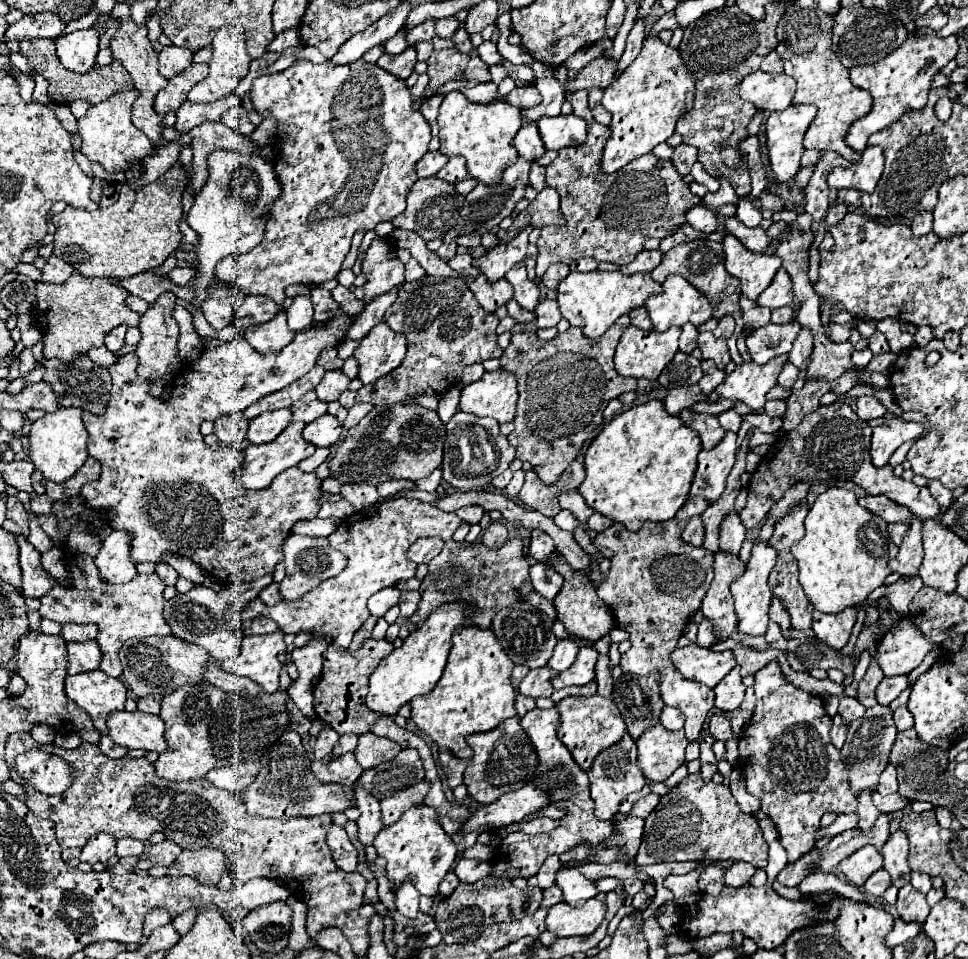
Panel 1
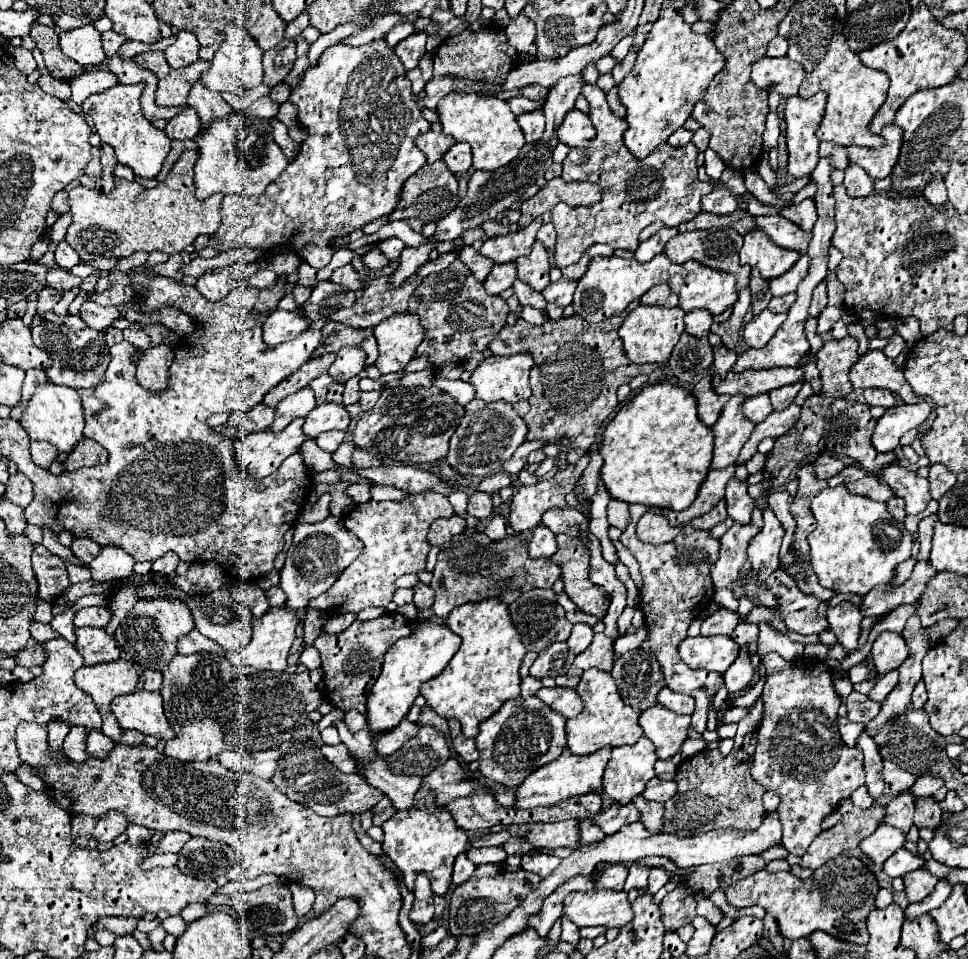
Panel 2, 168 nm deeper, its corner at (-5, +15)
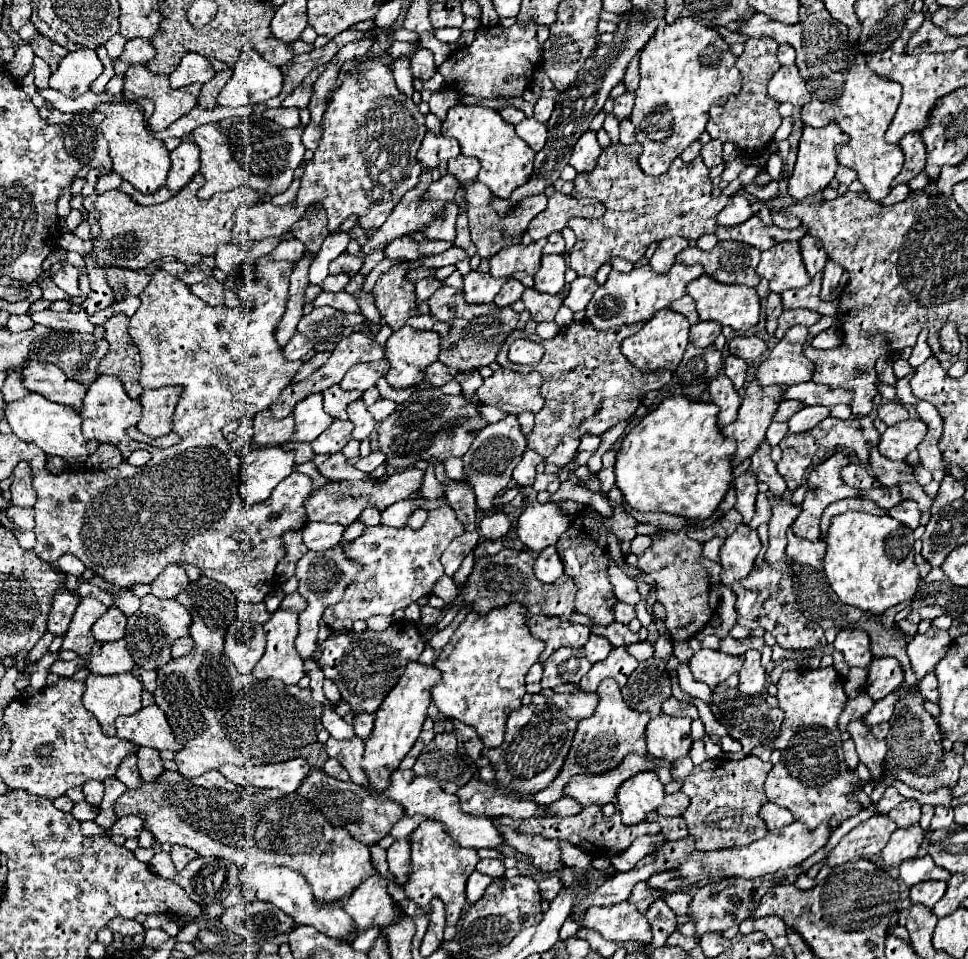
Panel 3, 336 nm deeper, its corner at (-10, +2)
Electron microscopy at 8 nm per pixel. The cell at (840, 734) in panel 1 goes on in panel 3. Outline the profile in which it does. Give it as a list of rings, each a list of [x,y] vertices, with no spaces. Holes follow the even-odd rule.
[[[846,740],[844,742],[844,758],[846,758],[846,764],[850,768],[856,768],[858,764],[858,754],[856,754],[856,748],[854,748],[854,742],[852,740]]]

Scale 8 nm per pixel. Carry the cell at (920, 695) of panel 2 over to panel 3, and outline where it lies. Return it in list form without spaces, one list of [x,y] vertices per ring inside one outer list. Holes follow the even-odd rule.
[[[930,672],[922,682],[920,682],[920,692],[922,692],[922,696],[926,698],[926,700],[930,700],[930,702],[938,702],[938,690],[936,690],[936,686],[938,686],[938,682],[936,682],[936,676],[934,676],[934,672]]]

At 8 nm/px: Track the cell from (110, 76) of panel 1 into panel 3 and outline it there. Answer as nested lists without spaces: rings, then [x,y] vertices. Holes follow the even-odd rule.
[[[36,34],[32,38],[32,48],[34,48],[34,54],[40,56],[50,66],[50,70],[56,70],[56,66],[60,64],[60,60],[68,54],[66,48],[54,44],[52,40],[48,40],[48,38],[40,36],[40,34]]]

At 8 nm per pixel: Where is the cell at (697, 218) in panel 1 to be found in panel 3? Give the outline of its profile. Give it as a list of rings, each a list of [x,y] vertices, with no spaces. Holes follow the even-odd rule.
[[[734,194],[734,196],[730,196],[728,206],[716,216],[716,222],[720,226],[736,226],[736,224],[742,224],[744,220],[748,220],[750,216],[752,216],[750,200],[742,194]]]

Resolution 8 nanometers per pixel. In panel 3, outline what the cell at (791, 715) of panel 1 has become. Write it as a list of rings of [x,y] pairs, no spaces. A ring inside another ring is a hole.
[[[798,668],[782,672],[776,686],[778,706],[784,710],[784,726],[780,728],[780,738],[776,738],[774,748],[782,752],[782,758],[768,772],[764,794],[770,802],[788,808],[794,820],[804,822],[810,830],[820,822],[828,822],[832,830],[836,830],[846,818],[862,810],[862,804],[850,798],[852,792],[860,790],[854,786],[860,778],[856,770],[844,764],[838,730],[838,716],[848,700],[842,690],[842,680],[834,668]]]

